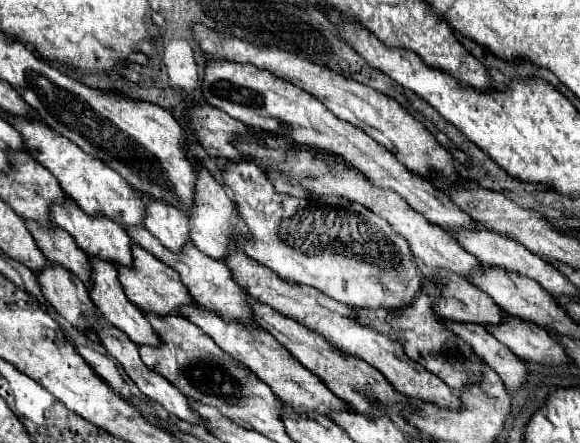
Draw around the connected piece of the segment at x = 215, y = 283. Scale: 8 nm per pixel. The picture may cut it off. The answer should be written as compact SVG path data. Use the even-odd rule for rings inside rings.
M143 226L141 228L133 228L133 232L129 232L129 236L131 236L131 240L137 246L145 248L147 252L153 252L153 256L159 256L163 264L169 264L173 270L177 270L179 276L181 276L181 282L187 286L191 298L197 304L201 304L205 308L213 308L225 320L243 320L243 322L251 324L249 306L247 306L251 296L245 294L245 290L239 284L235 284L233 276L229 274L229 268L221 260L209 260L209 256L205 256L201 250L197 250L193 242L185 244L185 248L181 250L181 256L177 256L177 254L169 252L161 242L157 242Z

